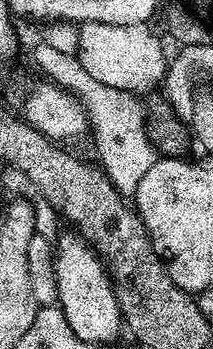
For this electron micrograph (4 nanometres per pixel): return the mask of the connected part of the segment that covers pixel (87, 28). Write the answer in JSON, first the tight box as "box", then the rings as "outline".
{"box":[44,22,168,94],"outline":[[[56,22],[52,26],[44,42],[64,54],[76,54],[84,70],[107,86],[143,94],[165,78],[168,56],[162,53],[161,42],[149,32],[146,24],[83,24],[77,28],[70,22]]]}

